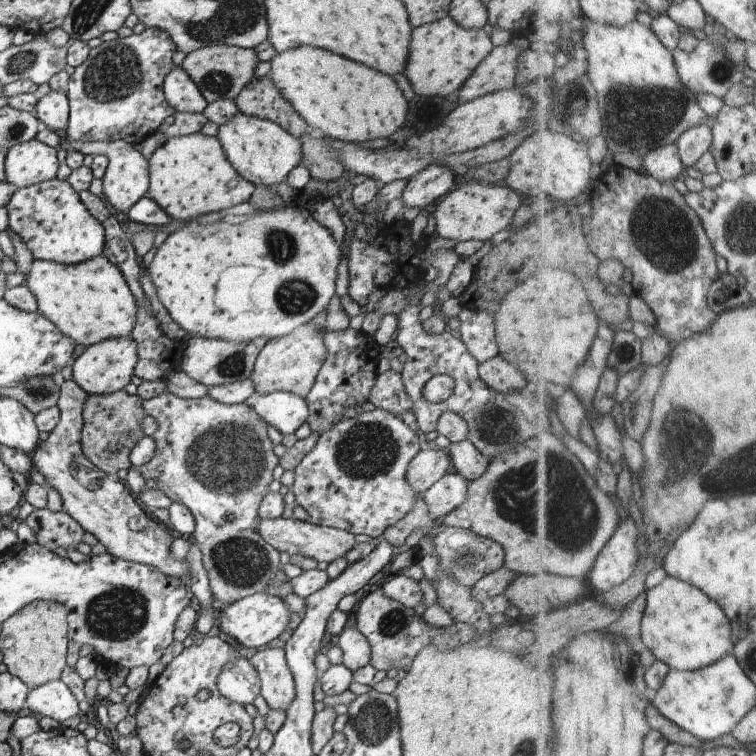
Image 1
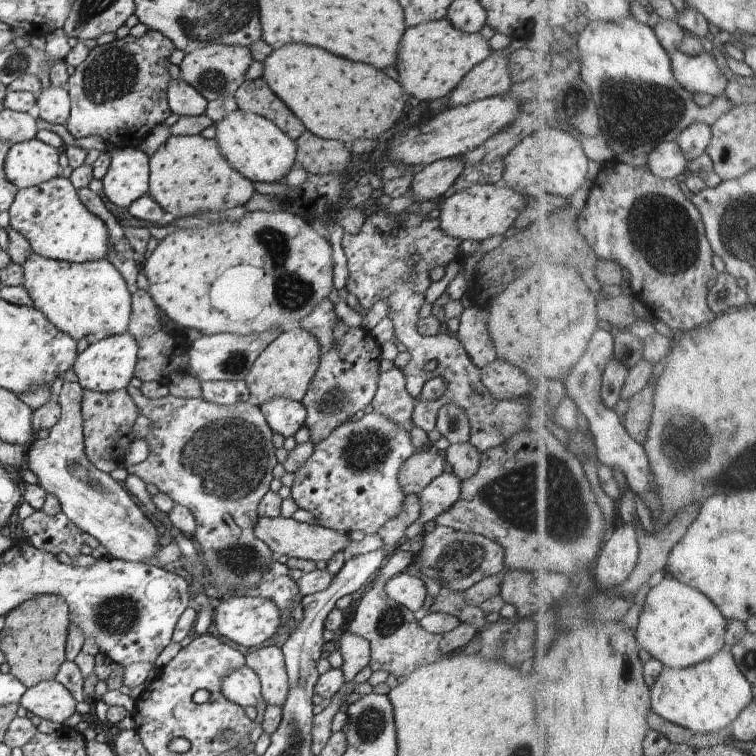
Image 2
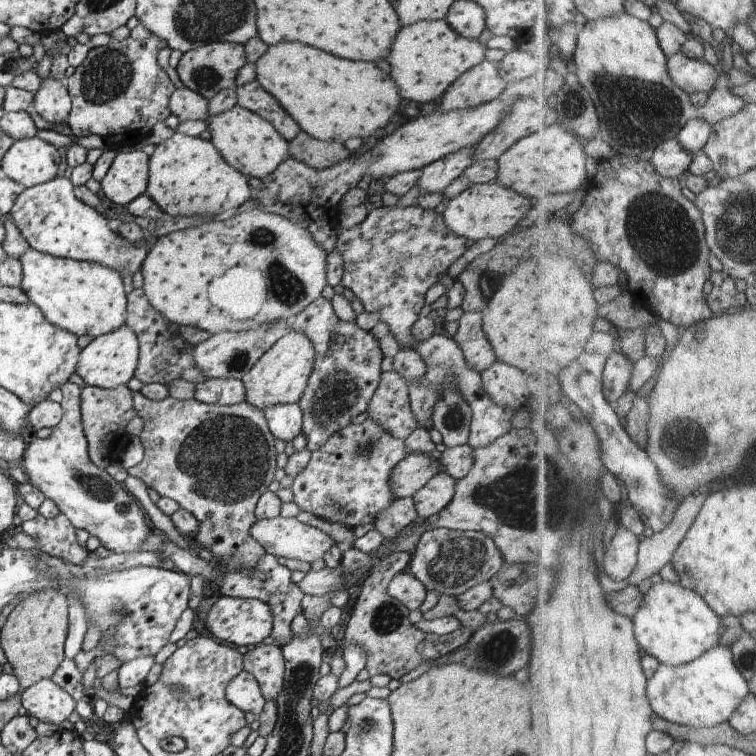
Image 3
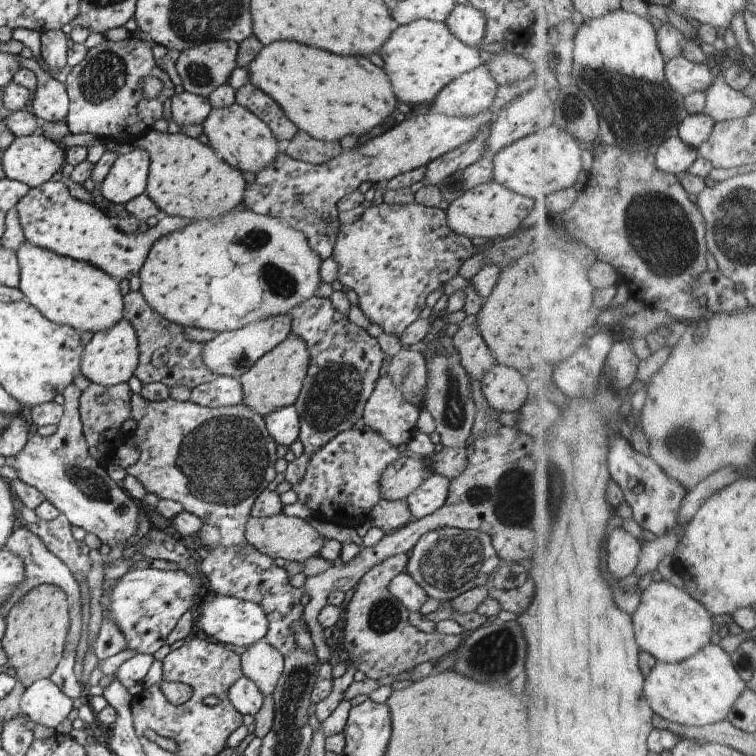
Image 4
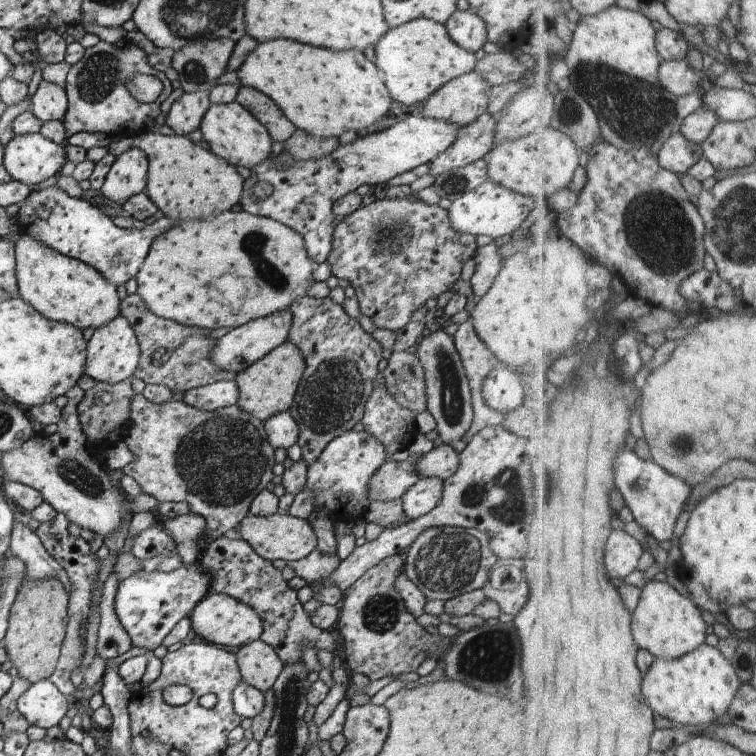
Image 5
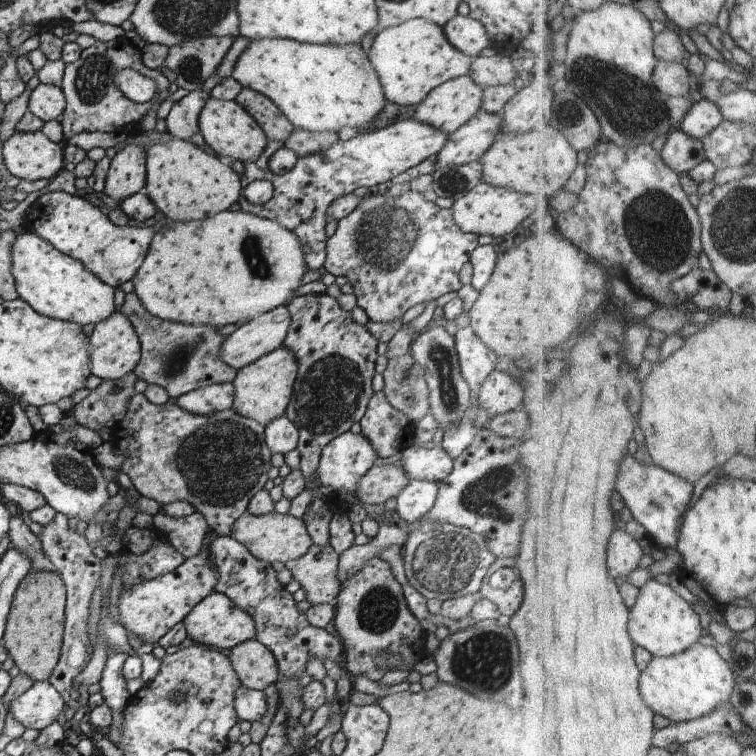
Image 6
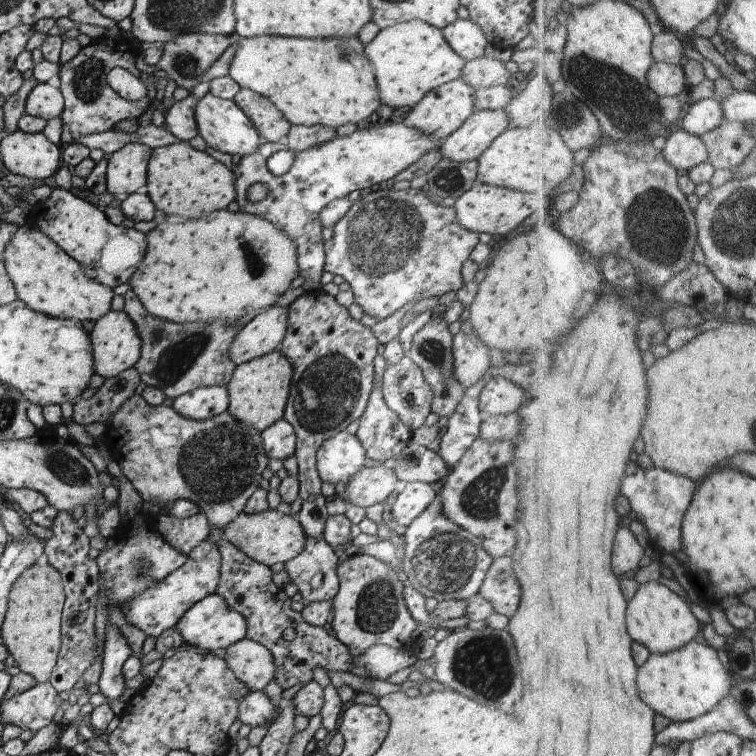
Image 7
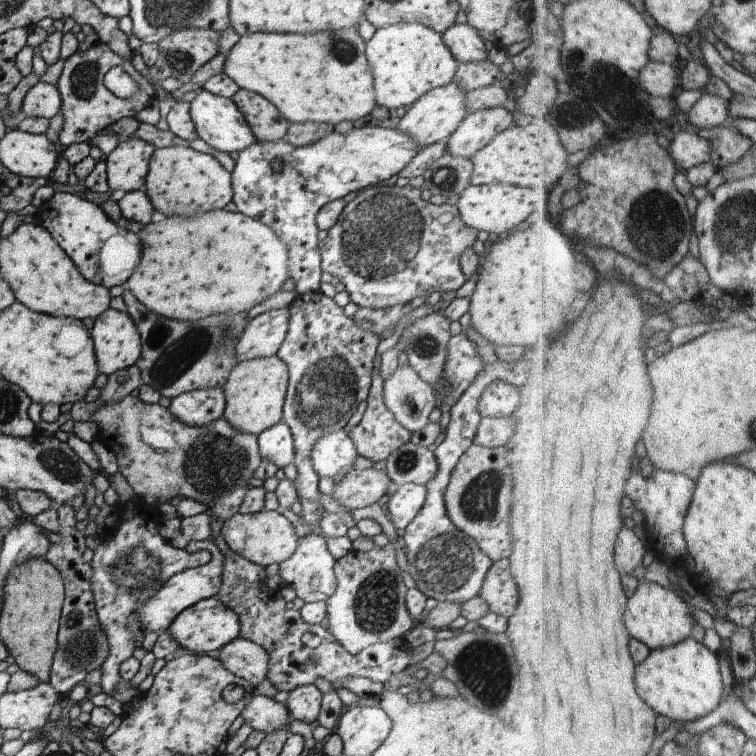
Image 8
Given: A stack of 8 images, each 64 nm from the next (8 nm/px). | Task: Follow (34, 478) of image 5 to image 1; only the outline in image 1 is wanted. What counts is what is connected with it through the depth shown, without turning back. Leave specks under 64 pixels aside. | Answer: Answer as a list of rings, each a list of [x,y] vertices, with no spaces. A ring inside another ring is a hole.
[[[74,380],[64,381],[57,400],[61,417],[50,431],[46,440],[31,454],[33,468],[38,470],[48,485],[60,494],[63,510],[66,511],[85,532],[90,532],[115,557],[142,563],[160,569],[164,574],[182,579],[187,585],[191,576],[186,559],[174,560],[170,556],[172,543],[168,528],[152,516],[134,495],[124,481],[102,472],[93,462],[84,456],[81,449],[83,429],[83,406],[87,392]]]

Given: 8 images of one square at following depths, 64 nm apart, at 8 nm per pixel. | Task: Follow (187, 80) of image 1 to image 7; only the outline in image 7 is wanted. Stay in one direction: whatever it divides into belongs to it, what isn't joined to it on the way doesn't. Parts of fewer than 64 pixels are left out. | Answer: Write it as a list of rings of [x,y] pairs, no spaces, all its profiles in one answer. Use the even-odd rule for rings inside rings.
[[[188,96],[181,101],[176,101],[164,114],[169,131],[181,141],[189,142],[199,134],[195,119],[196,103],[196,98]]]

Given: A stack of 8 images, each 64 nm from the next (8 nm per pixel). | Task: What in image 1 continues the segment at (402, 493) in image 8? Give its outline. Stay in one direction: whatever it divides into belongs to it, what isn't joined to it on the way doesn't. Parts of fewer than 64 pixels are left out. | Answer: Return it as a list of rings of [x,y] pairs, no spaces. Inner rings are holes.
[[[450,470],[421,494],[431,519],[444,518],[457,509],[467,497],[468,481],[456,470]]]

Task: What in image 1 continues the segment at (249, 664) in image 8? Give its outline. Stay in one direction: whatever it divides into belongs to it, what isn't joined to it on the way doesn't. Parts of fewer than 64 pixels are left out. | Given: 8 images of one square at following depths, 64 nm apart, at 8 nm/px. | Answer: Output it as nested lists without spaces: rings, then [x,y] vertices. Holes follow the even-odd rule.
[[[281,647],[258,650],[249,659],[261,680],[261,695],[270,709],[284,712],[295,695],[295,684],[284,649]]]

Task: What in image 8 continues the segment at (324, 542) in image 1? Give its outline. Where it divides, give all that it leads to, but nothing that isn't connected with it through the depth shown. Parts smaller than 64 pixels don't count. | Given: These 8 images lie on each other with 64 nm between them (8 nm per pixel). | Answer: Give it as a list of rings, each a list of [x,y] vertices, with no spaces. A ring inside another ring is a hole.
[[[262,510],[254,514],[238,512],[220,522],[215,531],[222,535],[224,542],[236,555],[265,568],[269,564],[280,564],[290,558],[297,549],[299,539],[292,524],[278,511]]]

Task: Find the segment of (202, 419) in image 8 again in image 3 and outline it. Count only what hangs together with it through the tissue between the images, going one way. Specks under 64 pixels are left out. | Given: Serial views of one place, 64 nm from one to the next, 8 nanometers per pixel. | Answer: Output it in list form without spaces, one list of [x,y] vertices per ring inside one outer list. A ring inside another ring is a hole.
[[[206,379],[196,384],[194,399],[209,405],[232,406],[245,401],[246,389],[240,379]]]

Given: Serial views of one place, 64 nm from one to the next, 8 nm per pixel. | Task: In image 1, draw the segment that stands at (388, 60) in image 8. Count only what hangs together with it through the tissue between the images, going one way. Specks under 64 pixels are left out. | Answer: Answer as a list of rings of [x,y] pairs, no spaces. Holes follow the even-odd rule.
[[[449,14],[412,29],[409,53],[403,73],[418,96],[448,96],[476,70],[494,48],[483,29],[462,28]]]

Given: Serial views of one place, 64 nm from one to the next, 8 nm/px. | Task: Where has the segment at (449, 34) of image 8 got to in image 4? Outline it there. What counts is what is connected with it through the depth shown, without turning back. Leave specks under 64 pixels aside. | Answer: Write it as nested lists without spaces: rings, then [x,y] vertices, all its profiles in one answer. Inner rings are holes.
[[[467,4],[456,5],[445,20],[450,32],[471,47],[477,47],[484,42],[486,21],[484,15],[477,8]]]

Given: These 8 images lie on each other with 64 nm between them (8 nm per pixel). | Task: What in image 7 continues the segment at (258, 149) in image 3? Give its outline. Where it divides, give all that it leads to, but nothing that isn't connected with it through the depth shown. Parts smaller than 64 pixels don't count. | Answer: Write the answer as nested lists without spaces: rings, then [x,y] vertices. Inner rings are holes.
[[[208,92],[197,100],[195,119],[199,135],[206,141],[207,146],[214,150],[226,152],[232,156],[252,154],[263,140],[252,124],[252,121],[240,110],[233,99],[223,99]]]

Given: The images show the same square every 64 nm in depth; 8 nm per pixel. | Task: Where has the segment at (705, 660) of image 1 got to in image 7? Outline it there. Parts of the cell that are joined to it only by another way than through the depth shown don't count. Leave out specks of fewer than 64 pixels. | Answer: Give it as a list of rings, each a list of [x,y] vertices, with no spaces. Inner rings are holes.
[[[659,581],[641,585],[638,594],[630,601],[629,618],[630,634],[634,634],[636,642],[648,645],[654,653],[681,649],[696,640],[703,630],[700,618],[694,614],[690,602],[686,602],[680,594]]]

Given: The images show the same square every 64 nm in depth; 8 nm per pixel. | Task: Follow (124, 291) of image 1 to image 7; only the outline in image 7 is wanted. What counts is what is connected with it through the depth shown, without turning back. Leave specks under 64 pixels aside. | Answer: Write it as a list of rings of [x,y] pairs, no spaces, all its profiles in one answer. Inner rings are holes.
[[[27,224],[18,228],[5,246],[3,261],[17,298],[46,316],[80,321],[102,318],[111,309],[113,288],[92,279],[89,273],[47,234]]]

